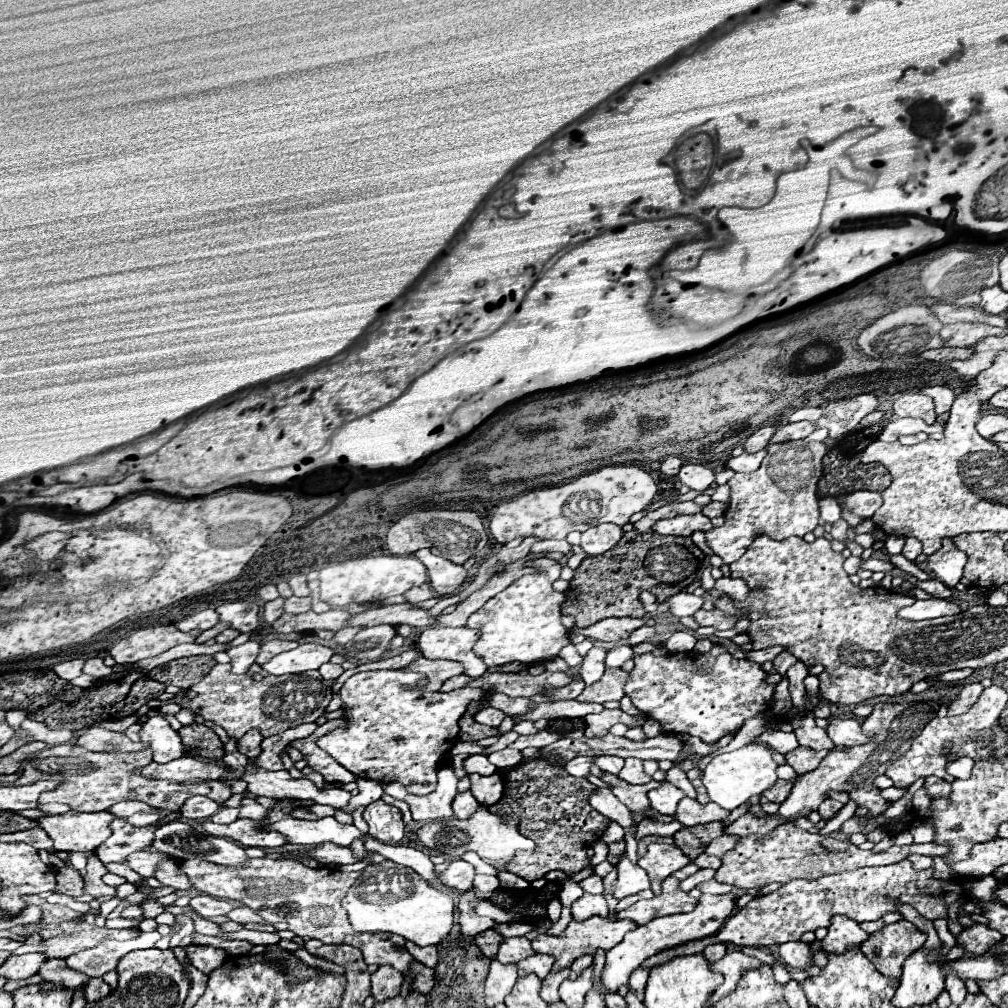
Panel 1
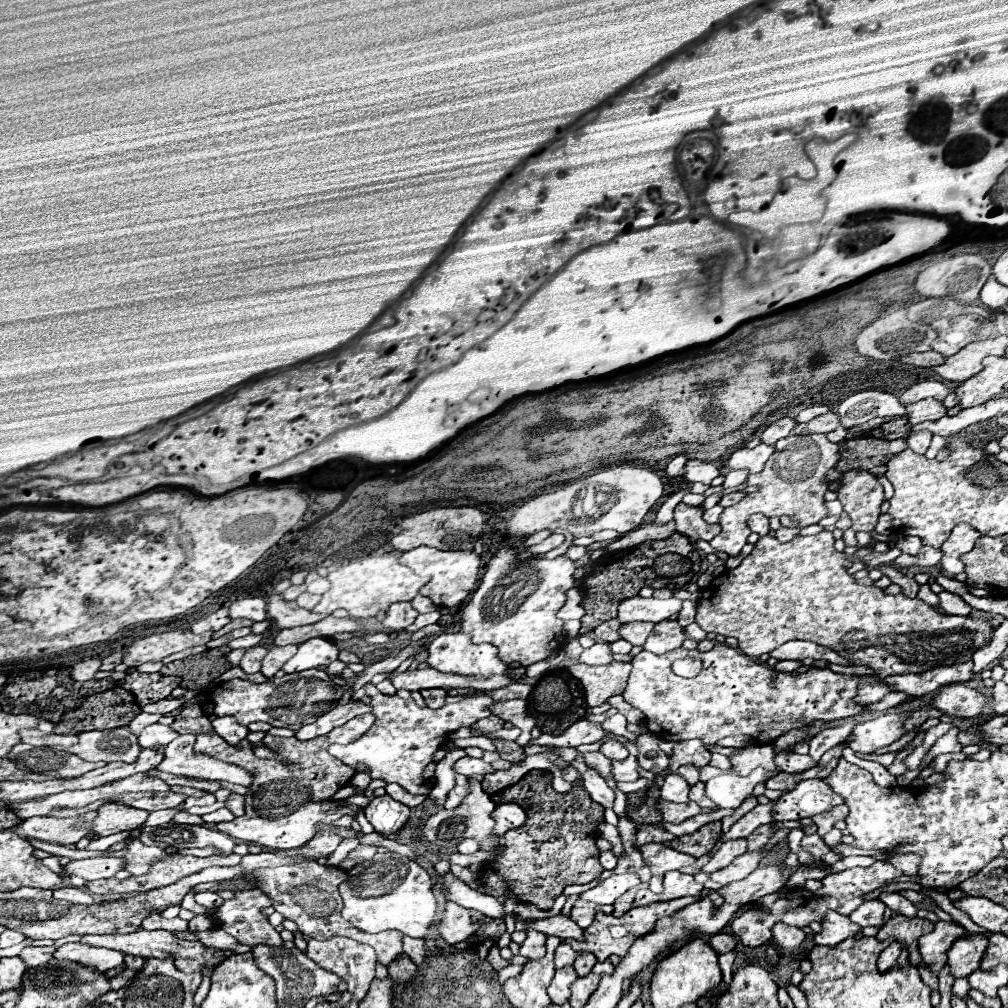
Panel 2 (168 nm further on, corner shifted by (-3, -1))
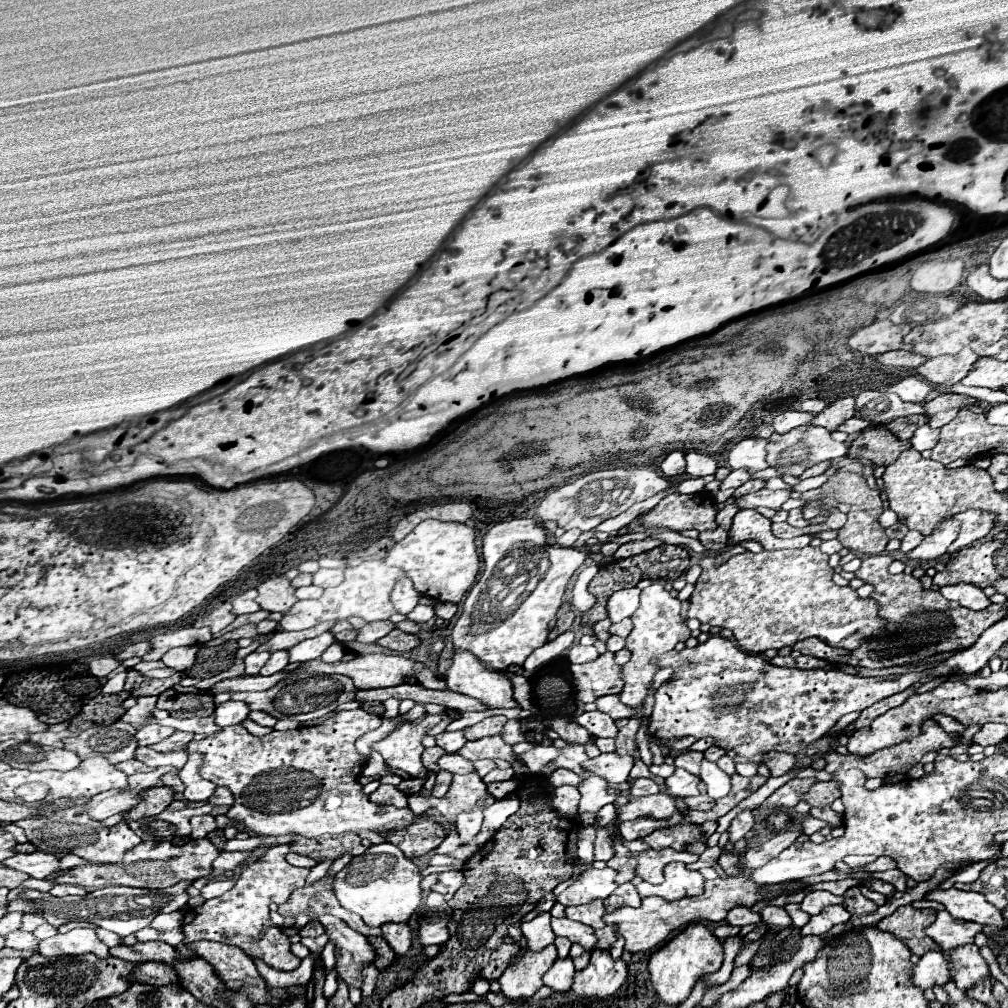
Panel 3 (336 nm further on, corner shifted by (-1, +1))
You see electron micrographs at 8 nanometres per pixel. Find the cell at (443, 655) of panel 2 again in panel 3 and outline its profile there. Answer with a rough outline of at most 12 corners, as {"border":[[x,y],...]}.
{"border":[[453,650],[445,682],[491,708],[517,706],[511,680]]}

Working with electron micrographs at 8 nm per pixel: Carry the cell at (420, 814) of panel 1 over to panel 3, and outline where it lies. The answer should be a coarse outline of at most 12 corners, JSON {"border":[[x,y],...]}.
{"border":[[463,732],[437,734],[437,746],[447,754],[459,752],[467,742]]}

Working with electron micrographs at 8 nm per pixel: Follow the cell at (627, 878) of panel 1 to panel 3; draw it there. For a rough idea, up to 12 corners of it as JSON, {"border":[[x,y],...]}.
{"border":[[589,868],[557,900],[563,906],[605,900],[619,886],[613,868]]}

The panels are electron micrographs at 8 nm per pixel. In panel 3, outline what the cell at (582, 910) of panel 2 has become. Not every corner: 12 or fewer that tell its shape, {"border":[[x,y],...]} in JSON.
{"border":[[603,902],[569,906],[569,920],[603,928]]}

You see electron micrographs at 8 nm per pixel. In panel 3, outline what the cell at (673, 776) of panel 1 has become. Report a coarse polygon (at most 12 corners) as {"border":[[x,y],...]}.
{"border":[[687,752],[675,758],[677,768],[699,776],[703,752]]}

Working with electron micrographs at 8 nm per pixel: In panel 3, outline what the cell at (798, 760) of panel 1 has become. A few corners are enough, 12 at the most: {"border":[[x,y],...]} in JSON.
{"border":[[767,752],[763,762],[771,776],[787,774],[797,758],[787,752]]}

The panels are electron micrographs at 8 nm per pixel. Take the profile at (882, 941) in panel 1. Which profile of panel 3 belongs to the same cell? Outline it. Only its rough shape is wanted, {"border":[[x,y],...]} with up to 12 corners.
{"border":[[897,908],[877,928],[891,932],[917,956],[939,946],[923,934],[933,910]]}

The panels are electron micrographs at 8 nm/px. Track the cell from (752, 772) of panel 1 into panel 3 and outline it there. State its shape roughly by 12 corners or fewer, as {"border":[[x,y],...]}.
{"border":[[715,762],[701,764],[701,780],[713,800],[731,790],[729,776]]}

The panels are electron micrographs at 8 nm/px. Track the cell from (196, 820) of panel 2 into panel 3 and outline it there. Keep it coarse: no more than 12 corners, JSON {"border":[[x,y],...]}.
{"border":[[210,815],[194,816],[190,824],[194,831],[190,837],[205,838],[217,828]]}

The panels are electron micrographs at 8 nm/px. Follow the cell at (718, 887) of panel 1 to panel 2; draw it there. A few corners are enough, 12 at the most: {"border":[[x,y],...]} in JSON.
{"border":[[745,852],[711,874],[721,886],[751,874],[765,852]]}

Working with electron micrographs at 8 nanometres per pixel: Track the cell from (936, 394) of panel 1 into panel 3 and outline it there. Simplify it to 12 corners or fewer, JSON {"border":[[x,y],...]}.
{"border":[[907,376],[887,388],[907,402],[923,404],[933,386]]}

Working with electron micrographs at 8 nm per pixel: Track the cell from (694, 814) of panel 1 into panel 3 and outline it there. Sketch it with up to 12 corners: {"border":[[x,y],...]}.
{"border":[[667,794],[635,798],[617,810],[619,820],[667,820],[681,812]]}

